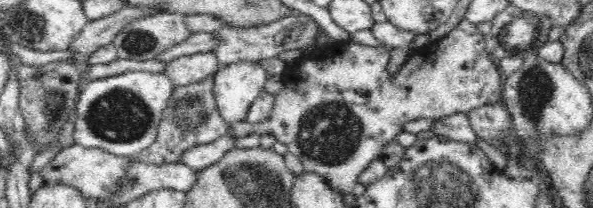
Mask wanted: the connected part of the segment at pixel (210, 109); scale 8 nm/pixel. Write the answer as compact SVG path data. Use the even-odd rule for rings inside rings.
M213 76L187 86L173 86L173 94L157 128L157 140L147 150L139 152L135 160L155 165L180 163L189 148L209 144L227 135L229 125L221 118L214 96Z

